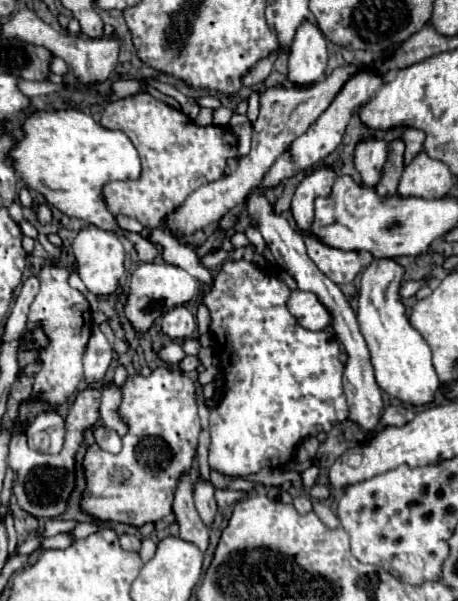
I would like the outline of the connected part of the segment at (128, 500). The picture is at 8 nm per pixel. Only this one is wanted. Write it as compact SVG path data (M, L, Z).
M157 368L151 376L129 376L123 384L123 402L121 402L121 418L129 424L129 432L123 438L123 450L119 454L107 454L97 444L87 448L85 454L85 476L87 490L83 498L83 510L93 514L105 522L127 522L133 526L143 526L145 522L159 522L167 518L173 510L173 488L177 484L177 476L181 472L189 472L191 460L197 452L197 436L199 436L199 416L197 416L197 400L195 400L195 382L183 374L181 370Z

